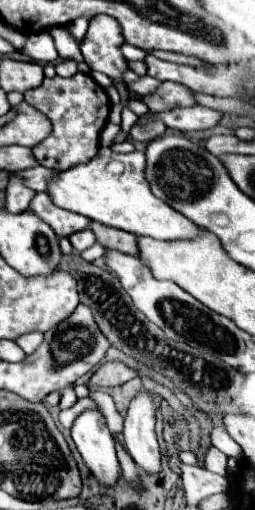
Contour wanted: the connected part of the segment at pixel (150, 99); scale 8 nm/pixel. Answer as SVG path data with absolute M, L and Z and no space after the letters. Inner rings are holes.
M165 81L155 93L143 97L143 101L147 103L149 109L153 111L163 111L163 109L171 109L171 107L185 107L185 105L195 105L195 93L187 87L181 87L179 83L169 83Z

